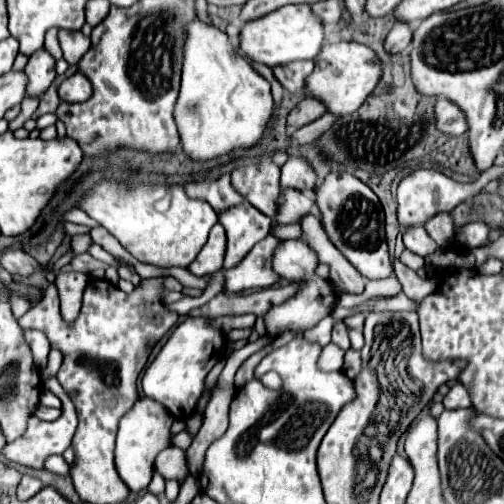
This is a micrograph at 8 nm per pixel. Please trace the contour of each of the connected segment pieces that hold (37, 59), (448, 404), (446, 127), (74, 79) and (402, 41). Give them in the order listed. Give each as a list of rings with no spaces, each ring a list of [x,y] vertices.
[[[39,49],[29,57],[23,73],[27,75],[25,97],[41,97],[55,79],[55,59],[45,49]]]
[[[457,381],[451,389],[449,389],[449,393],[445,395],[445,399],[443,399],[443,405],[445,405],[445,409],[459,409],[459,407],[471,407],[471,397],[469,397],[469,393],[467,393],[467,389]]]
[[[439,97],[437,105],[435,105],[435,119],[439,123],[439,131],[443,133],[449,133],[449,135],[463,135],[467,131],[467,119],[465,119],[465,113],[449,99],[445,97]]]
[[[77,71],[75,75],[67,77],[61,87],[59,87],[59,97],[61,101],[69,101],[69,103],[81,103],[81,101],[87,101],[93,93],[93,87],[91,87],[91,81],[81,73]]]
[[[397,21],[385,39],[385,49],[391,53],[401,53],[409,47],[411,39],[413,39],[413,27],[409,23]]]

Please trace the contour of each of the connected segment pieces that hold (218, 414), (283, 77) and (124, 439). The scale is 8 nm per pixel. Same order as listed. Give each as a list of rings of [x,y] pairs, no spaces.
[[[263,335],[263,337],[259,337],[255,343],[247,343],[243,349],[233,351],[233,353],[231,353],[231,357],[227,359],[227,363],[225,363],[225,367],[223,367],[223,371],[221,371],[221,375],[219,375],[219,379],[217,379],[217,385],[215,385],[215,389],[213,389],[213,393],[211,393],[211,397],[209,397],[209,403],[207,403],[207,407],[205,407],[205,411],[203,411],[203,423],[201,423],[201,429],[199,429],[199,433],[193,437],[193,443],[191,443],[189,451],[187,451],[189,471],[191,471],[193,475],[197,475],[197,471],[201,471],[207,447],[209,447],[215,439],[219,439],[219,435],[223,435],[223,431],[227,429],[227,423],[229,423],[229,419],[227,419],[229,403],[231,403],[231,399],[233,399],[233,395],[235,395],[235,387],[233,387],[235,371],[239,369],[239,365],[241,365],[247,357],[251,357],[253,353],[257,353],[257,351],[265,349],[269,343],[271,343],[271,339]]]
[[[295,61],[295,63],[275,67],[273,73],[275,73],[277,81],[285,87],[285,91],[301,93],[305,87],[305,79],[311,75],[313,67],[315,67],[313,61]]]
[[[143,397],[139,399],[133,409],[121,419],[119,433],[117,433],[117,445],[115,445],[115,465],[125,481],[125,485],[131,491],[145,489],[145,477],[153,475],[153,461],[161,449],[170,446],[169,427],[171,427],[171,415],[159,407],[159,403],[151,403],[151,399]]]

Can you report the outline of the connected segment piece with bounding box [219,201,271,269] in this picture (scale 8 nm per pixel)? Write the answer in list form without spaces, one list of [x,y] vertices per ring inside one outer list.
[[[247,201],[237,207],[219,211],[219,223],[227,231],[225,269],[239,263],[239,259],[243,259],[243,255],[247,255],[255,243],[265,239],[271,229],[271,217],[263,215]]]

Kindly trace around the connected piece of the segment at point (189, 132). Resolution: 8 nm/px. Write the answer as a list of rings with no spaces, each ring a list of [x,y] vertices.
[[[193,19],[185,25],[183,41],[183,73],[181,73],[181,93],[175,103],[175,121],[181,135],[181,147],[193,159],[205,161],[217,155],[223,155],[231,149],[255,145],[273,111],[273,97],[269,81],[263,79],[253,67],[233,51],[227,33],[219,31],[213,25],[205,25],[201,19]]]

